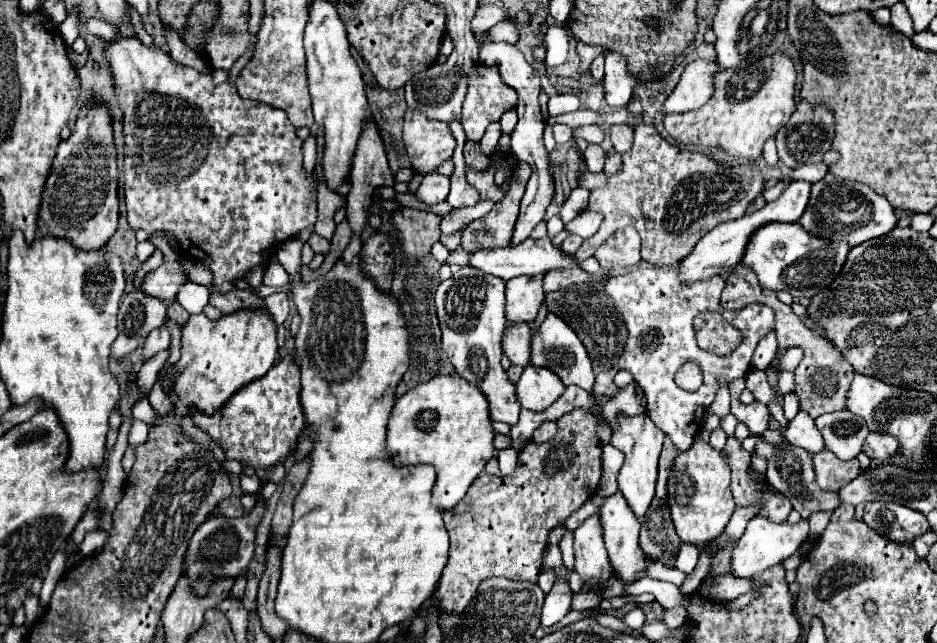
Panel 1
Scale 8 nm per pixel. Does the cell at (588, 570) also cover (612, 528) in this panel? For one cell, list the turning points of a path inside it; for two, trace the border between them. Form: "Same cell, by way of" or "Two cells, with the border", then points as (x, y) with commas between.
Two cells, with the border (600, 512), (600, 522), (603, 526), (604, 544), (608, 551), (608, 556), (612, 565), (613, 575)

